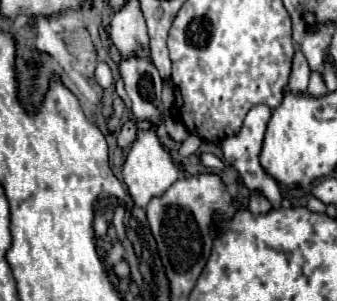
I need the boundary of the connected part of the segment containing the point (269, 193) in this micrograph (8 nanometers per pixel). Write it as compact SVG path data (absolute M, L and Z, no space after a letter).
M258 104L254 108L250 108L250 112L244 118L244 124L240 126L240 130L228 138L224 138L222 142L222 154L224 154L224 162L230 164L232 168L236 168L244 180L244 184L250 190L260 190L260 194L264 194L272 206L280 206L280 190L276 180L264 170L264 166L260 164L260 152L262 152L262 142L264 142L264 132L266 132L266 124L270 118L270 108L264 104Z

